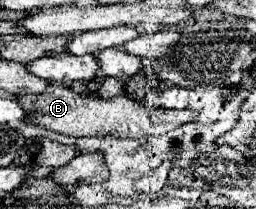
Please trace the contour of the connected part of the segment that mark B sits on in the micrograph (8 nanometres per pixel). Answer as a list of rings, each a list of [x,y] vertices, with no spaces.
[[[50,84],[40,94],[18,96],[18,104],[32,118],[34,126],[64,134],[64,136],[110,136],[110,138],[140,138],[140,136],[160,136],[172,128],[190,122],[196,114],[192,110],[166,110],[148,108],[126,96],[114,96],[108,100],[80,96],[62,84]]]

